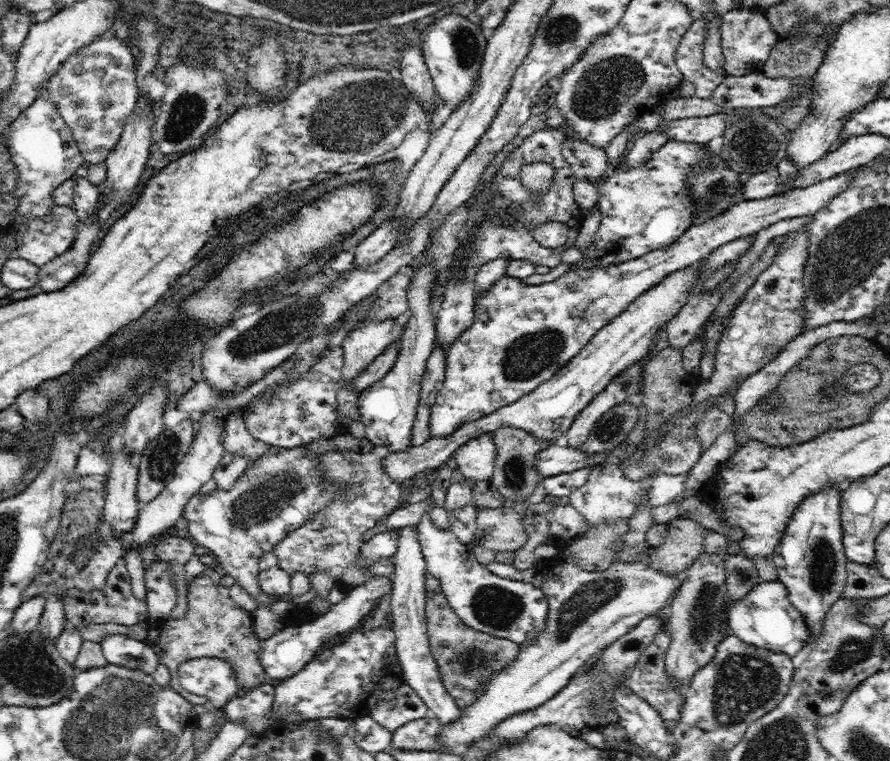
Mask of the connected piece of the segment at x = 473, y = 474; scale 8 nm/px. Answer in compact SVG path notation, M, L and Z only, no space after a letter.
M482 433L473 436L467 443L459 446L452 456L466 480L490 482L493 477L493 464L496 458L496 443L493 434Z

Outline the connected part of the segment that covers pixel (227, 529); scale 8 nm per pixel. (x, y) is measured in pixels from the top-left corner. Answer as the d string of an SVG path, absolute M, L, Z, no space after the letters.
M320 437L311 443L295 446L294 448L282 448L273 446L262 456L259 456L237 478L228 490L214 489L209 495L196 493L191 496L184 505L183 517L188 522L185 534L200 546L211 550L214 557L222 564L225 574L235 578L235 582L257 601L258 604L274 604L278 599L262 595L260 589L258 562L262 556L268 554L278 542L284 540L288 532L298 530L308 524L326 504L330 504L334 498L342 494L342 487L322 478L324 467L320 463L320 456L328 450L336 450L330 437Z

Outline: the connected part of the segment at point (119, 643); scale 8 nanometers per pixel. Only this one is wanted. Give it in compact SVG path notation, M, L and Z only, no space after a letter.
M110 634L102 637L99 643L109 664L126 666L131 670L144 671L150 675L160 664L157 650L144 640L122 634Z

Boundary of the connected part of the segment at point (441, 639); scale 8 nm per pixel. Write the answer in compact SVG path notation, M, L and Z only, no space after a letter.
M428 570L425 574L425 582L426 623L431 652L439 667L440 679L442 679L444 687L446 687L448 694L454 697L456 704L463 709L464 707L470 706L477 699L482 689L485 690L485 682L494 676L495 672L501 671L506 668L508 664L512 664L512 660L516 660L516 656L518 656L518 652L520 652L520 646L511 640L492 637L484 632L477 632L469 628L449 606L448 600L443 594L440 581Z

